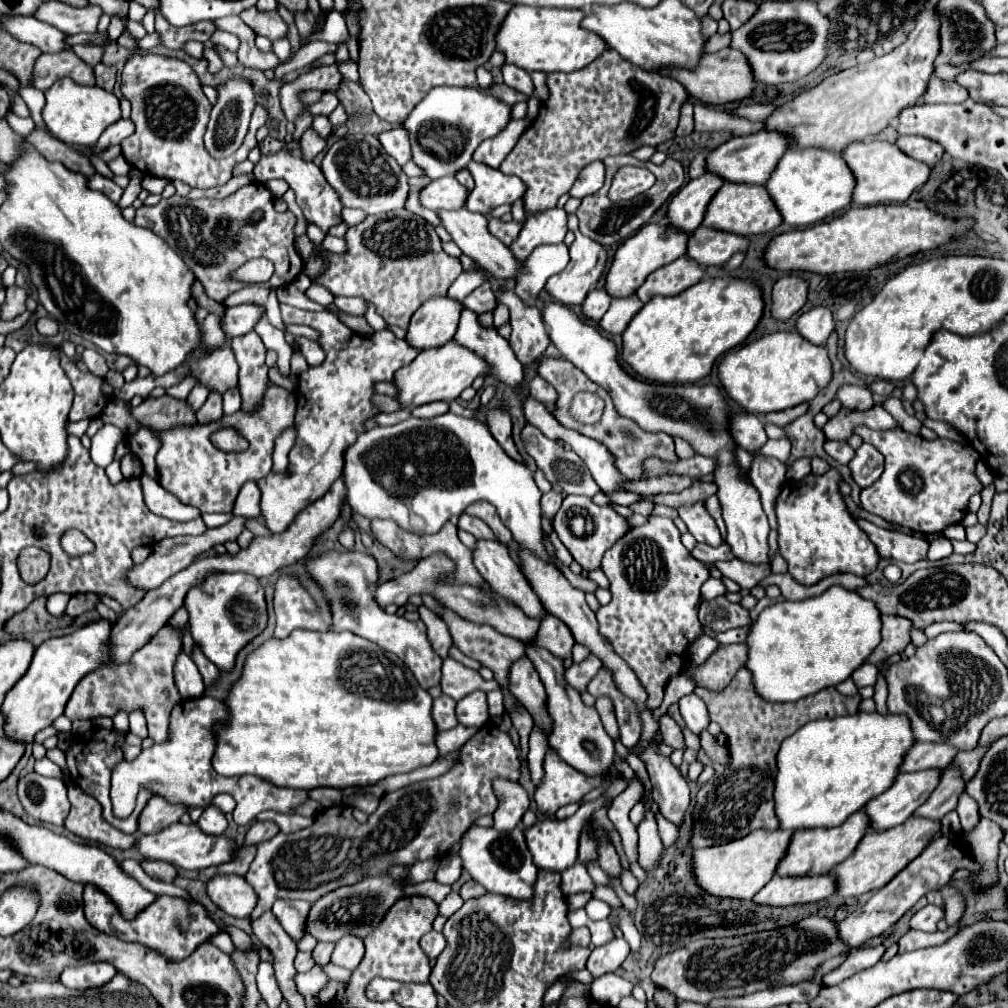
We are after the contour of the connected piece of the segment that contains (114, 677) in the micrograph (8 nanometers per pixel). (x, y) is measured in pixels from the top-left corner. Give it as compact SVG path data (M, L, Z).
M170 626L162 628L146 646L142 646L134 656L120 666L100 666L80 680L76 692L72 692L64 714L70 720L90 720L96 716L110 716L110 706L140 706L148 722L148 736L154 742L164 742L168 738L168 718L170 710L180 702L178 688L174 684L172 666L182 646L180 630Z

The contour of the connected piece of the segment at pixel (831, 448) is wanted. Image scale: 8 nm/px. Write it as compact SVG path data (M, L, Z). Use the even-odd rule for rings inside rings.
M826 440L824 450L832 458L836 458L840 464L848 464L854 458L854 448L844 440Z

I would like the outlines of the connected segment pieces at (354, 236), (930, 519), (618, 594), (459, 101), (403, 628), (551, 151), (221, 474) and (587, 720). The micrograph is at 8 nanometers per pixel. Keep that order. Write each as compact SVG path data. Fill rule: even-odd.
M408 210L388 212L384 216L368 216L362 224L352 226L346 232L348 252L344 256L328 254L330 266L316 282L326 286L334 296L360 296L364 300L370 300L376 306L376 312L386 320L386 324L400 326L406 330L412 314L424 304L424 300L430 300L432 296L446 296L448 288L462 272L460 260L446 254L442 250L442 242L426 242L422 240L424 236L420 234L422 232L416 232L416 230L410 232L410 212Z
M862 426L854 432L860 434L864 442L874 444L886 458L882 476L860 492L860 500L864 510L882 516L888 522L908 526L920 534L942 532L946 526L958 524L964 518L968 498L982 490L982 482L974 478L978 460L976 450L968 444L964 446L944 438L924 440L902 428L882 432Z
M650 516L650 520L644 526L632 528L624 538L620 538L602 560L602 570L610 580L610 592L612 602L608 606L602 606L596 612L600 634L610 640L614 650L628 662L628 666L636 672L638 680L646 686L648 692L648 708L658 708L662 704L664 696L664 684L670 676L680 674L684 666L684 656L688 662L688 646L698 638L700 634L700 622L698 622L698 596L700 586L708 580L708 566L702 562L696 562L692 554L684 548L680 542L680 532L674 526L670 518L662 516Z
M438 86L412 110L404 126L410 132L412 160L426 170L426 176L436 180L452 176L472 160L472 152L480 142L500 134L512 120L512 106L504 104L490 90L472 86Z
M328 552L318 556L316 560L308 562L310 574L322 584L328 600L332 602L332 614L334 614L334 632L350 630L358 636L380 644L384 650L394 652L416 676L418 684L424 690L430 690L432 686L440 684L440 668L442 658L432 648L432 642L428 640L426 626L419 621L408 621L398 616L388 616L382 608L376 606L372 598L372 590L376 586L376 560L370 554L364 552Z
M612 48L578 72L550 72L546 78L546 86L550 94L548 100L542 102L538 118L526 128L526 132L520 136L520 142L516 142L512 152L500 164L500 172L514 174L526 182L528 212L538 212L556 206L558 198L572 188L580 170L590 162L604 160L616 154L630 154L642 146L658 146L674 138L680 108L690 98L678 80L664 74L644 72L642 68L636 68L634 64L624 60Z
M248 332L244 336L232 338L230 346L240 367L238 388L242 398L242 408L230 416L224 414L220 420L212 424L196 422L182 428L168 428L168 432L156 432L156 436L160 436L160 452L156 454L160 486L172 492L180 502L196 506L202 514L232 512L236 496L244 486L244 482L268 476L272 468L274 440L284 432L284 428L292 428L296 414L294 394L278 386L270 388L267 386L269 368L265 363L266 346L262 344L262 338L256 332ZM222 426L238 428L250 442L248 450L240 454L208 452L208 436Z
M528 648L526 656L534 662L538 674L540 674L540 680L548 692L548 714L552 716L550 746L556 748L556 752L560 754L560 758L564 762L568 762L572 768L576 768L584 774L598 776L600 772L610 768L614 764L612 738L602 728L602 722L600 722L596 708L584 706L584 702L580 700L580 694L564 682L562 660L552 656L548 650L542 650L542 648Z

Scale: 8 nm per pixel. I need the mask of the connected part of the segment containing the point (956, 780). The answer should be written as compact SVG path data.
M946 768L942 772L940 784L932 792L932 796L928 796L928 800L914 812L914 816L928 818L928 820L942 820L946 816L946 812L956 808L958 796L964 790L964 786L966 784L962 782L960 772L954 768Z

